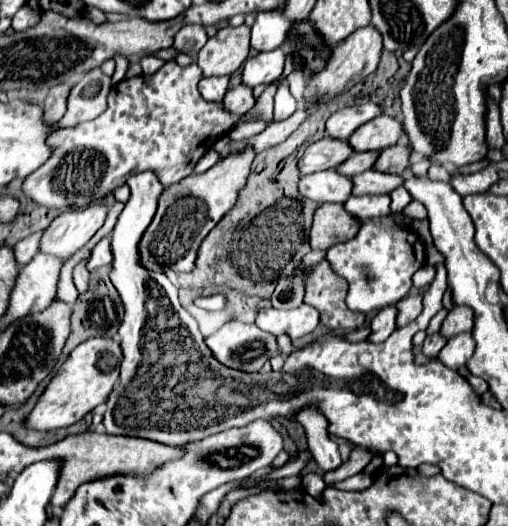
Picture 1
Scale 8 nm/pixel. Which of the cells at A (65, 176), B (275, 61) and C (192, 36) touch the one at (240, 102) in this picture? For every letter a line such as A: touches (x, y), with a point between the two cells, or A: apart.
A: touches (229, 111)
B: touches (246, 86)
C: apart

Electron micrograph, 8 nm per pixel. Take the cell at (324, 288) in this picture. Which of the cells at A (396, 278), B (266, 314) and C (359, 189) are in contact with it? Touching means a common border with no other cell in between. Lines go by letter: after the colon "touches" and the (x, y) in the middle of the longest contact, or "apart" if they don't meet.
A: touches (347, 288)
B: touches (315, 309)
C: apart

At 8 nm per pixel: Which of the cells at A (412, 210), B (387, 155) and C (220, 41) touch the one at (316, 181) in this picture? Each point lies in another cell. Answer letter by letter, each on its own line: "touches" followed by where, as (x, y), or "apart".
A: apart
B: apart
C: apart

